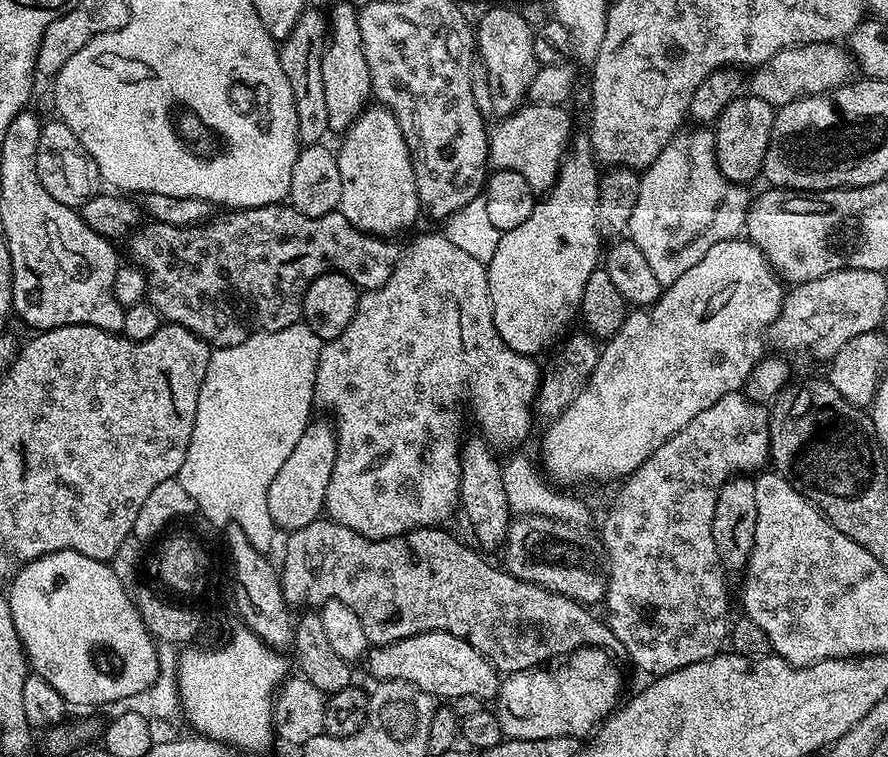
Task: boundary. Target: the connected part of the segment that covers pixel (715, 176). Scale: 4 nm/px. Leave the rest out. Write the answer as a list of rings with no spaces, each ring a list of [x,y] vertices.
[[[693,127],[693,132],[681,131],[654,158],[649,168],[643,169],[638,190],[638,202],[634,206],[634,214],[628,219],[627,235],[636,243],[638,250],[650,262],[650,270],[654,270],[654,278],[662,286],[674,283],[690,266],[698,266],[702,258],[710,250],[710,246],[718,246],[723,240],[735,240],[745,231],[744,219],[748,216],[750,203],[749,189],[742,184],[732,184],[718,170],[716,161],[716,137],[707,127]]]

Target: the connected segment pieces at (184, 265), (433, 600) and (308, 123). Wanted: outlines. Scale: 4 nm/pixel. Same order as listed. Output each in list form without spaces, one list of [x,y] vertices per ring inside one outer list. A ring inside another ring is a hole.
[[[281,202],[278,204],[267,204],[261,208],[232,210],[224,215],[228,216],[218,217],[219,215],[217,215],[215,218],[209,219],[203,226],[193,226],[190,228],[153,223],[151,225],[152,228],[144,226],[133,232],[126,244],[129,254],[132,255],[131,263],[144,271],[144,277],[148,283],[147,303],[152,304],[154,310],[158,310],[160,317],[167,321],[167,323],[180,324],[186,330],[190,330],[196,336],[200,336],[212,348],[238,346],[238,342],[246,342],[246,338],[257,330],[273,332],[274,330],[282,330],[286,326],[297,323],[302,316],[300,307],[304,301],[308,283],[314,277],[321,276],[323,272],[340,272],[343,276],[355,282],[357,289],[371,290],[383,286],[390,278],[390,274],[396,265],[398,248],[395,248],[392,242],[389,242],[382,236],[372,236],[368,232],[359,232],[338,210],[328,213],[324,217],[306,217],[287,203]]]
[[[327,518],[310,522],[310,526],[302,526],[302,530],[287,537],[284,561],[278,564],[284,601],[296,610],[316,610],[331,600],[346,602],[346,606],[362,618],[366,638],[372,646],[393,644],[423,632],[449,632],[475,644],[504,674],[537,669],[580,648],[612,650],[617,647],[616,635],[608,629],[607,623],[603,619],[595,620],[585,605],[514,578],[503,567],[487,564],[480,560],[481,553],[475,547],[467,548],[444,530],[440,526],[416,528],[389,540],[367,540],[362,534]]]
[[[305,7],[298,18],[298,26],[294,26],[294,30],[290,30],[290,34],[279,45],[282,74],[286,74],[290,82],[290,90],[296,107],[296,139],[304,146],[321,143],[325,139],[323,136],[329,135],[330,132],[326,118],[326,90],[322,90],[322,54],[324,45],[328,42],[328,21],[329,17],[325,13],[323,16],[316,8]]]

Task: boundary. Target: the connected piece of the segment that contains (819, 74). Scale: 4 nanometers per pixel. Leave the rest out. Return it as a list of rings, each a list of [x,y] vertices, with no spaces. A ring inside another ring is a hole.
[[[829,42],[826,44],[796,44],[793,48],[784,48],[774,58],[770,58],[766,63],[760,65],[751,73],[752,81],[747,81],[746,88],[751,95],[762,98],[773,110],[779,110],[787,106],[790,102],[801,100],[807,96],[821,96],[824,92],[832,92],[836,88],[841,88],[844,84],[853,79],[858,68],[852,53],[843,43]]]

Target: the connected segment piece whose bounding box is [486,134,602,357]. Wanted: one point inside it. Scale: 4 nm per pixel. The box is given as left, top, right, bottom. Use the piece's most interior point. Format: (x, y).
(535, 280)

